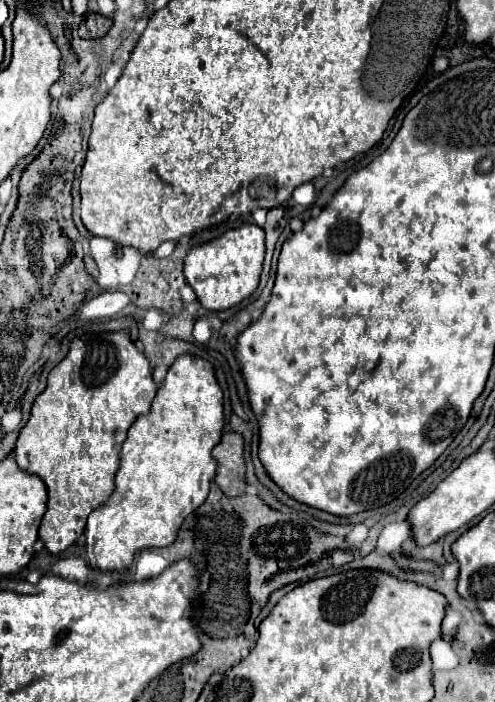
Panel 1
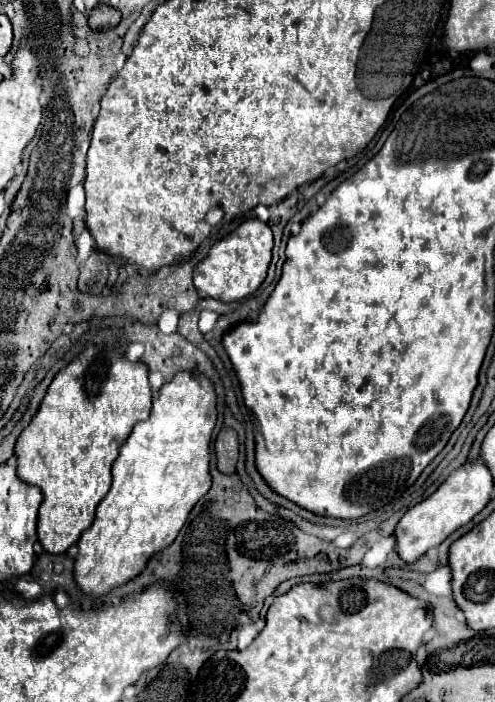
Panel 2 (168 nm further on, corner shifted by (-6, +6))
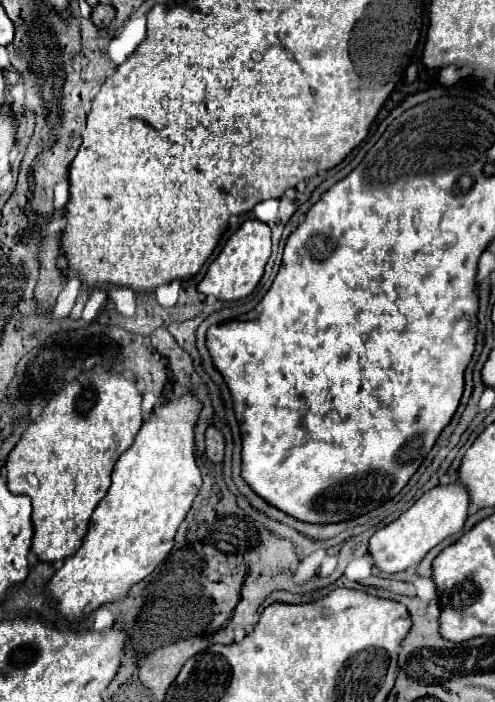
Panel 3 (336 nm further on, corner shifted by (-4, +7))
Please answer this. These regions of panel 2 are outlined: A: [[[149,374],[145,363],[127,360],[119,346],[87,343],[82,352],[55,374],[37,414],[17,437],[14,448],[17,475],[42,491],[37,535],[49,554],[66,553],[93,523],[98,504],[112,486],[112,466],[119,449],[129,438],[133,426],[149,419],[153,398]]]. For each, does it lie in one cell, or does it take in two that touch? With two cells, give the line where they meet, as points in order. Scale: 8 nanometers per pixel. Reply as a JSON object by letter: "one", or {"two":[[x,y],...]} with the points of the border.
{"A":"one"}

